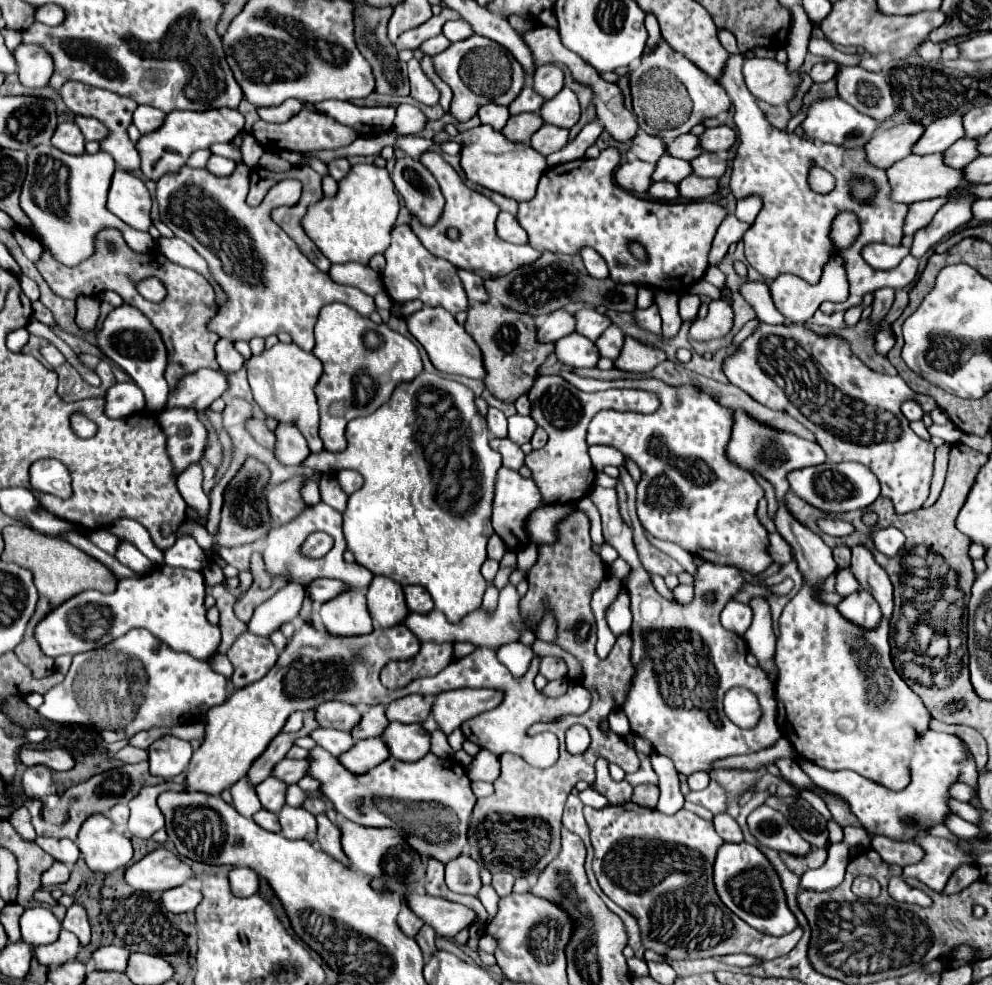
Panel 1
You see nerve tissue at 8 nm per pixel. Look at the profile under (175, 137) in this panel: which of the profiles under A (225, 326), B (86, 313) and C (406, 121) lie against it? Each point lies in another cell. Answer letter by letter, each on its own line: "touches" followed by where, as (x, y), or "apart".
A: touches (170, 172)
B: apart
C: apart

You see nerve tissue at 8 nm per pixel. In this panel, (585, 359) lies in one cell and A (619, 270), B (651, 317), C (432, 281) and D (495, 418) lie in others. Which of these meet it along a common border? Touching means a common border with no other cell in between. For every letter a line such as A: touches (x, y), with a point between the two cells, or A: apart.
A: apart
B: apart
C: apart
D: apart

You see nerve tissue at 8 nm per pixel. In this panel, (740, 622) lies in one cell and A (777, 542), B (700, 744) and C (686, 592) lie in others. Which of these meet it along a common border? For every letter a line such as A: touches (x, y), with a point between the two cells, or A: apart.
A: apart
B: touches (722, 624)
C: apart

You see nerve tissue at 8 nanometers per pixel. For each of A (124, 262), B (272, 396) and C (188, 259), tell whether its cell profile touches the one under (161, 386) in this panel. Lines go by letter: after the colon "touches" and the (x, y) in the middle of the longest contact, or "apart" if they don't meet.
A: touches (160, 338)
B: apart
C: apart

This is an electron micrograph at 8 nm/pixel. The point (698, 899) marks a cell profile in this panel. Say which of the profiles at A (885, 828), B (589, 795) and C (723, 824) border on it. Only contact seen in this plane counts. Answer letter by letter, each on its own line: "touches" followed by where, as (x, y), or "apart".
A: apart
B: touches (596, 808)
C: touches (717, 832)

